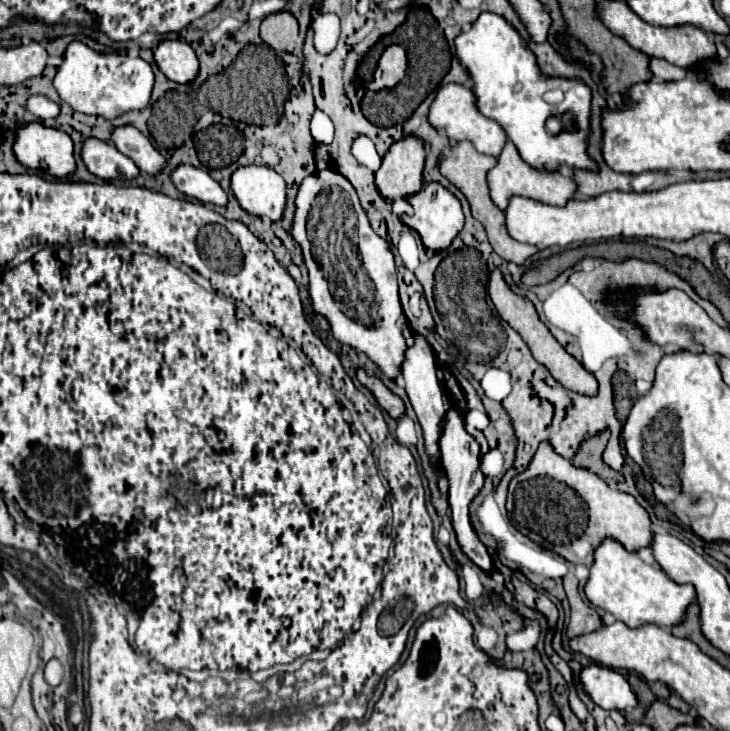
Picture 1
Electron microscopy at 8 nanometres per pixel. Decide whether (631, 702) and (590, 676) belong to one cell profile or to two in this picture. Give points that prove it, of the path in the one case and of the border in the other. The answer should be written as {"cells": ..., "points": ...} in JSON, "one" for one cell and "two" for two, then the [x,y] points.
{"cells":"one","points":[[617,696]]}

